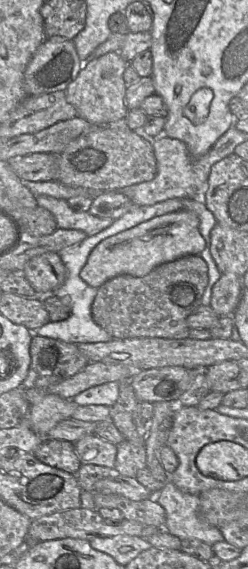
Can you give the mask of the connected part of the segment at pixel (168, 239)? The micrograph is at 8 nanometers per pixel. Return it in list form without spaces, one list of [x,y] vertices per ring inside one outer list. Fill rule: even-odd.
[[[171,212],[110,236],[91,251],[80,277],[89,286],[99,288],[120,275],[142,277],[164,263],[184,256],[200,255],[205,248],[205,240],[199,231],[199,223],[198,216],[193,212]]]

